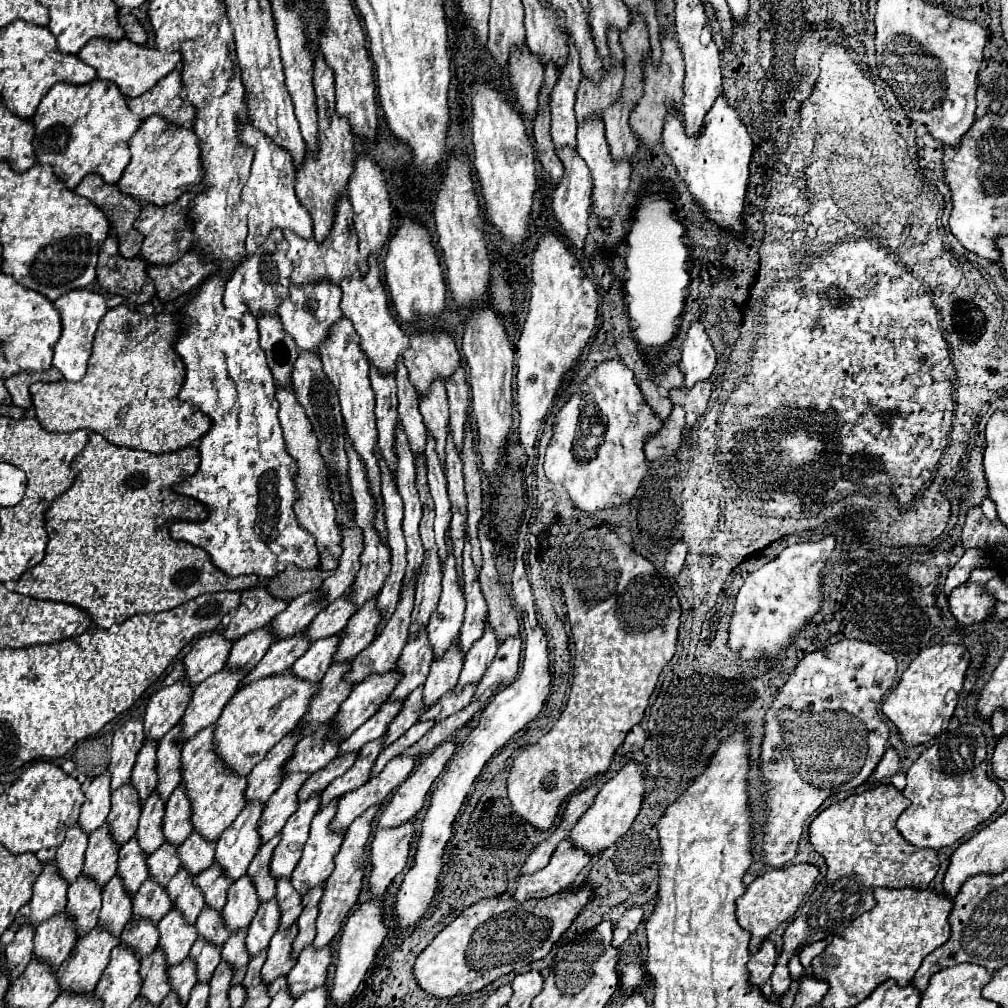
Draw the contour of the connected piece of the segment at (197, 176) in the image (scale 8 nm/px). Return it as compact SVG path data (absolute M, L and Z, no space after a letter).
M153 114L143 122L143 128L131 138L131 162L125 168L117 186L121 192L139 198L145 204L163 206L173 202L183 192L193 190L203 180L203 156L193 126L179 126Z

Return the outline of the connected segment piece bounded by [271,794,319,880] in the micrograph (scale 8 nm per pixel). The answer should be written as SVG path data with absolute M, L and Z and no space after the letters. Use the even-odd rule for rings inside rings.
M313 794L307 802L299 804L297 812L293 812L291 818L287 820L285 828L281 830L281 840L273 850L271 858L271 876L275 880L291 876L307 842L309 824L317 810L319 810L319 794Z

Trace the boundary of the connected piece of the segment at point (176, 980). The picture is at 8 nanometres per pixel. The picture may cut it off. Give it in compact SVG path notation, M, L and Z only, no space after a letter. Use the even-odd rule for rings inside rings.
M185 960L183 964L177 964L175 968L167 968L171 990L179 996L181 1004L185 1006L191 994L191 988L195 986L195 964L191 960Z

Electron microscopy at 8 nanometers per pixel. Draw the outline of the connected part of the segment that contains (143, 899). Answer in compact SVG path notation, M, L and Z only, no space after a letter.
M145 880L143 888L133 896L133 916L139 920L159 922L171 910L171 900L165 888L159 888L153 880Z

